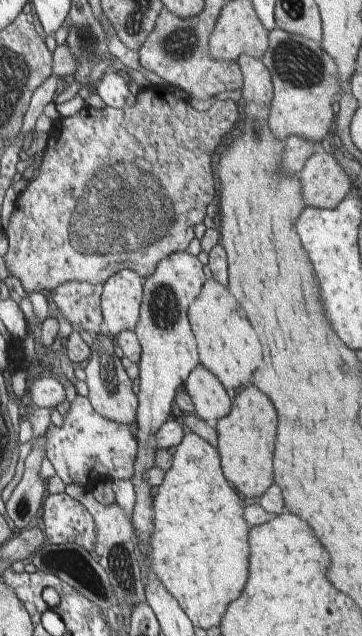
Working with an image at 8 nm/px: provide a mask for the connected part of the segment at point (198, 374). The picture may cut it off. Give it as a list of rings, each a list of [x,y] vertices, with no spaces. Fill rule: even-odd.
[[[199,364],[190,372],[183,386],[194,403],[195,413],[208,423],[228,415],[232,403],[222,382],[207,367]]]

